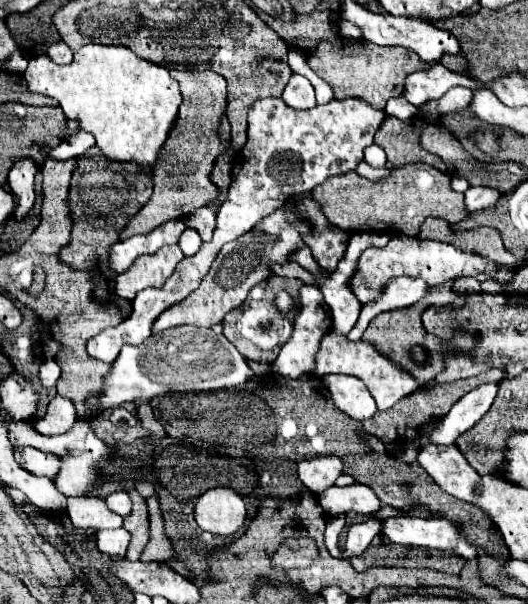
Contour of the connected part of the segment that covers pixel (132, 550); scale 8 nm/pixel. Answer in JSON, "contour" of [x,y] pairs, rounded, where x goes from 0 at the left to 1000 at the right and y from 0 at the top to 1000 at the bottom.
{"contour":[[[252,841],[250,848],[233,856],[233,873],[250,884],[242,904],[242,927],[261,927],[277,897],[280,897],[282,861],[278,841]]]}

